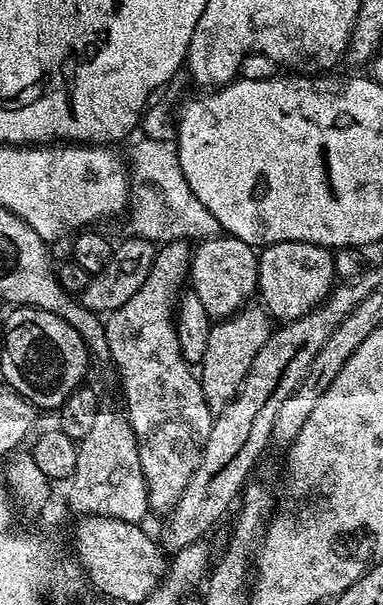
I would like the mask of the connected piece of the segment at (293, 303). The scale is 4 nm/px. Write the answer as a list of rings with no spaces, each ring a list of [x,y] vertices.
[[[277,242],[266,245],[258,253],[259,282],[257,296],[267,315],[275,322],[296,320],[309,314],[327,300],[337,281],[333,255],[319,244],[309,242]]]

